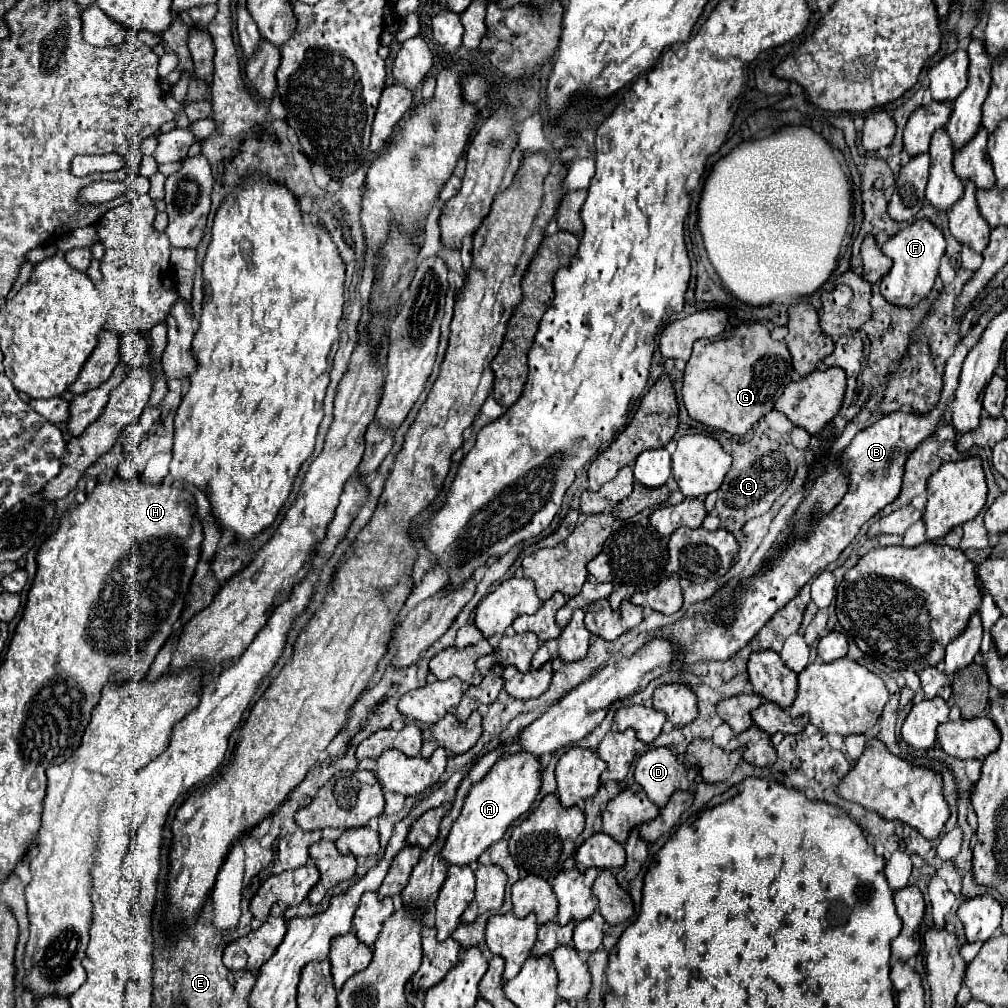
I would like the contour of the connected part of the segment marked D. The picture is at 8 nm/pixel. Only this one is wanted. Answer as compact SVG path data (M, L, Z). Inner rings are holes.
M665 747L647 751L635 765L635 781L645 789L647 797L659 809L665 807L665 803L677 789L681 789L685 777L687 769Z

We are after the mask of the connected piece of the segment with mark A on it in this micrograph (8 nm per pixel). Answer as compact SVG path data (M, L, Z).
M517 751L505 759L499 759L491 771L469 789L469 795L465 797L465 805L461 809L461 815L453 821L449 837L443 847L443 857L449 865L467 865L477 861L477 857L497 843L507 827L527 813L539 793L541 787L541 763L539 757L529 755L527 751Z

